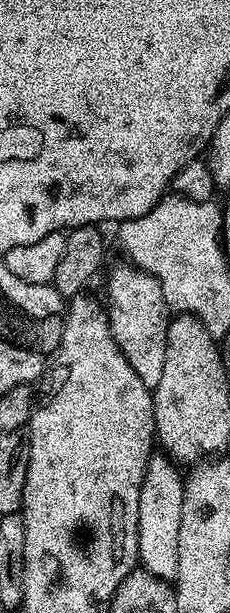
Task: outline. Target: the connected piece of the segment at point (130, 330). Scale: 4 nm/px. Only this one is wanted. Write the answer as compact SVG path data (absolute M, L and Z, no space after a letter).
M133 265L125 266L118 267L111 273L110 284L106 287L106 295L110 298L108 314L112 337L124 353L128 365L136 369L136 377L140 377L140 381L144 381L146 387L153 389L160 385L160 376L164 370L168 326L166 298L156 276Z

